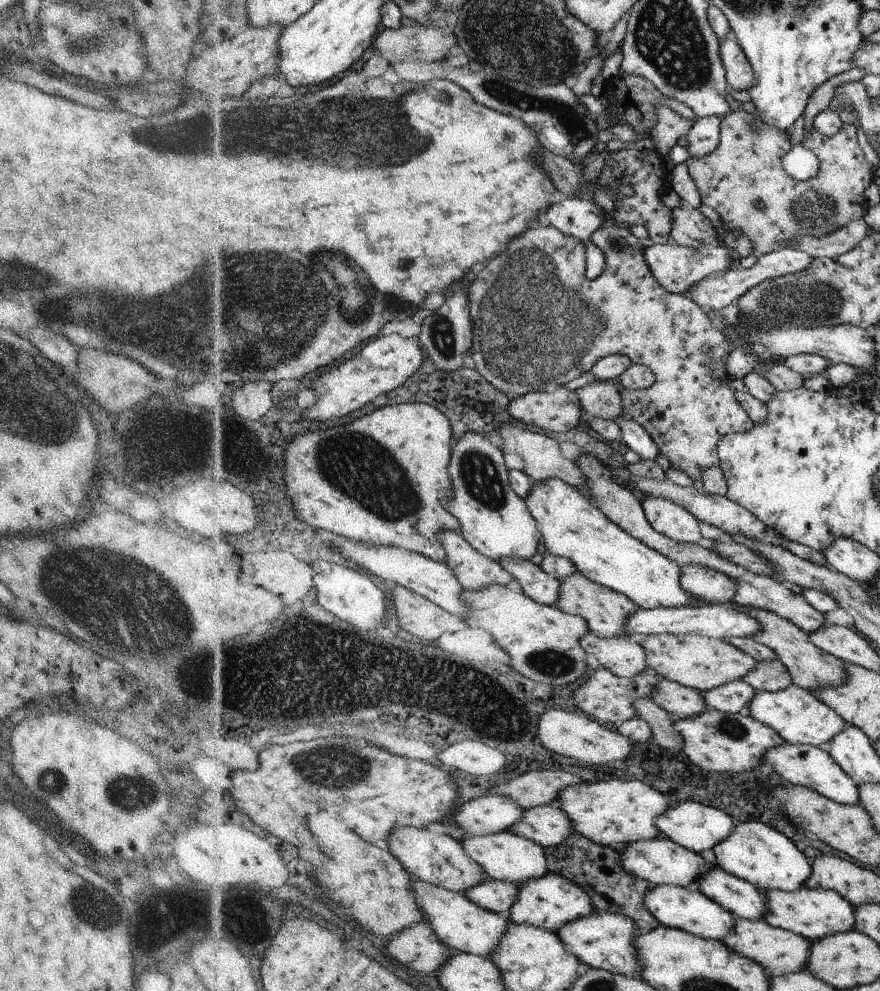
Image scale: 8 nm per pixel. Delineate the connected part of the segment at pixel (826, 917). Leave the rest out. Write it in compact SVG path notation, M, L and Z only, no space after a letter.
M804 886L794 892L774 889L763 891L763 893L767 904L764 920L772 926L795 932L798 936L803 936L811 942L820 940L824 936L830 936L830 934L854 929L855 907L834 890L820 887L811 889Z

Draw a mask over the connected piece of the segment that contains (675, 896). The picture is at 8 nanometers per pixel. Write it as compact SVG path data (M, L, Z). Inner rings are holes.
M652 886L645 900L645 908L662 927L674 928L705 940L723 941L733 932L736 920L732 913L704 896L695 887Z

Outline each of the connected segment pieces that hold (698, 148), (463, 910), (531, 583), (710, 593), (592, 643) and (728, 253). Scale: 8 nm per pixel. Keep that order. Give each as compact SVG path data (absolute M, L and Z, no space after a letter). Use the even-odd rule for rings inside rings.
M722 116L697 117L688 134L687 150L694 158L704 158L718 148Z
M418 880L414 884L417 897L425 913L425 920L436 930L438 937L454 952L490 957L495 952L509 926L506 915L482 909L464 894Z
M503 559L499 564L515 577L514 587L531 600L547 606L556 606L559 602L562 582L543 572L541 566L523 559Z
M696 564L681 566L681 585L694 597L716 604L732 604L736 582L725 573Z
M588 632L580 645L592 663L610 670L615 676L632 679L648 671L644 648L630 638L630 634L610 639L600 639Z
M672 241L666 244L655 244L646 247L644 256L647 258L652 276L660 282L662 288L666 288L672 294L684 294L688 288L692 287L692 284L696 284L714 273L720 275L736 267L739 262L739 258L732 249L718 242L700 248L686 248Z

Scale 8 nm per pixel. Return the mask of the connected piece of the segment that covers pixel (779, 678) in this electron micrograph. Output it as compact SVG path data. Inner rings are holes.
M778 659L760 660L754 670L742 676L742 680L751 684L757 693L779 691L793 684L788 669Z

